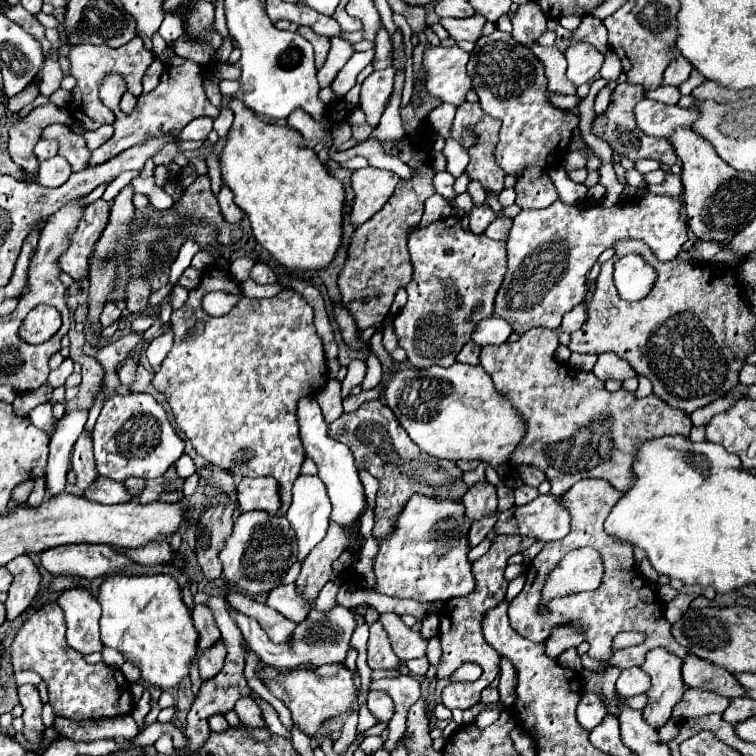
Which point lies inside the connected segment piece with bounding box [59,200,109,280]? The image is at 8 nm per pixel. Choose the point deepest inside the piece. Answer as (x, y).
(75, 262)

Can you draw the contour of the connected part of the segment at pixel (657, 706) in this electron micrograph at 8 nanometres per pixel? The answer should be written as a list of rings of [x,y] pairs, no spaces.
[[[653,648],[647,652],[645,664],[641,666],[651,678],[651,688],[645,694],[647,706],[643,708],[643,714],[647,718],[647,724],[657,730],[669,722],[675,704],[685,692],[681,664],[683,660],[665,648]]]

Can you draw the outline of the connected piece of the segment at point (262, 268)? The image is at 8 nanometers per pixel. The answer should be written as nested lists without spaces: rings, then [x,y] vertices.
[[[255,264],[249,272],[249,278],[253,278],[259,284],[275,284],[275,272],[267,264]]]

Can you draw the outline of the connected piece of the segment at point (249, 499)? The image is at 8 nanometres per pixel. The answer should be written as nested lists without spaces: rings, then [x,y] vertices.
[[[241,478],[237,484],[237,502],[241,512],[263,510],[275,514],[281,508],[279,486],[273,478]]]

